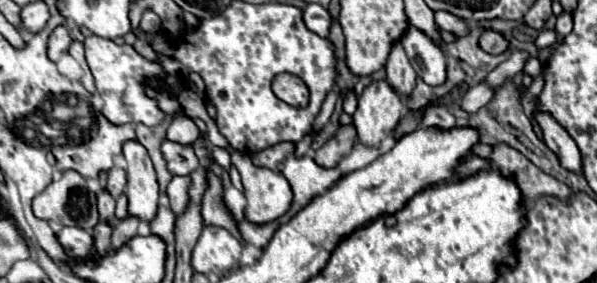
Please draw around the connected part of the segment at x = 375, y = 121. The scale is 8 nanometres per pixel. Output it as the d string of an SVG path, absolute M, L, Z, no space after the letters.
M387 80L371 82L359 96L359 104L353 114L359 142L369 148L377 148L397 126L403 112L403 100Z

